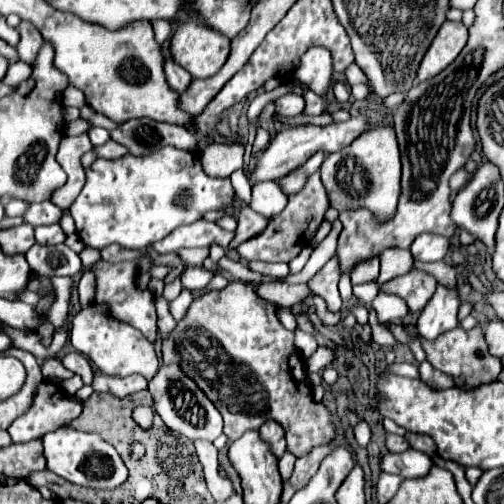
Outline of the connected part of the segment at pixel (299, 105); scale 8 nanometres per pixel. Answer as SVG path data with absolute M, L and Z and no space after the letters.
M284 95L280 99L276 99L276 111L282 115L282 117L296 117L304 111L306 103L304 103L304 97L300 95Z

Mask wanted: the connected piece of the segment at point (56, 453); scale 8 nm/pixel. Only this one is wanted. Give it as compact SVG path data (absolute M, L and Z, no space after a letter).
M60 427L52 433L46 433L42 441L44 441L44 457L48 469L74 485L98 491L110 491L128 479L128 469L118 451L98 435Z

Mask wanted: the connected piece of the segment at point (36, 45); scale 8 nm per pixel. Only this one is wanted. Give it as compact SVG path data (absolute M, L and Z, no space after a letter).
M20 21L18 31L20 31L20 41L16 45L18 57L20 57L20 61L30 63L30 61L34 61L34 57L36 57L36 53L38 53L44 39L30 21Z

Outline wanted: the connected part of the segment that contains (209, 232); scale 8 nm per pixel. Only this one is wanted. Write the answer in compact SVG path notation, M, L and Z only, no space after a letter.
M196 221L196 223L174 229L174 233L170 233L162 241L158 241L158 245L154 245L154 249L158 253L174 253L182 247L210 247L214 243L218 243L220 247L226 249L228 243L232 241L232 237L234 237L232 233L220 229L216 223Z

